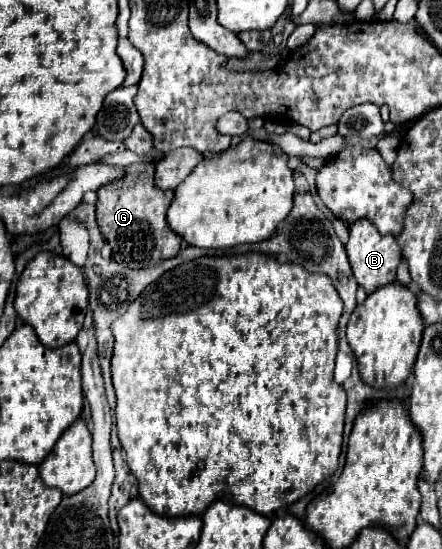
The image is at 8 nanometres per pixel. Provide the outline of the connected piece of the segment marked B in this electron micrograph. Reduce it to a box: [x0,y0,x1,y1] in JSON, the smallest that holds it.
[346,220,402,294]

